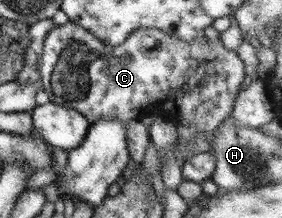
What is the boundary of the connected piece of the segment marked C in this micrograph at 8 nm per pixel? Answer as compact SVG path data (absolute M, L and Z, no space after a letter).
M69 21L53 26L46 33L36 69L38 83L48 95L49 102L76 110L90 125L101 118L128 121L148 115L165 116L173 122L198 127L206 134L210 134L221 120L230 117L234 97L245 74L243 62L234 51L224 48L219 35L214 43L208 42L202 34L186 42L158 29L137 28L122 44L107 48L85 28Z

